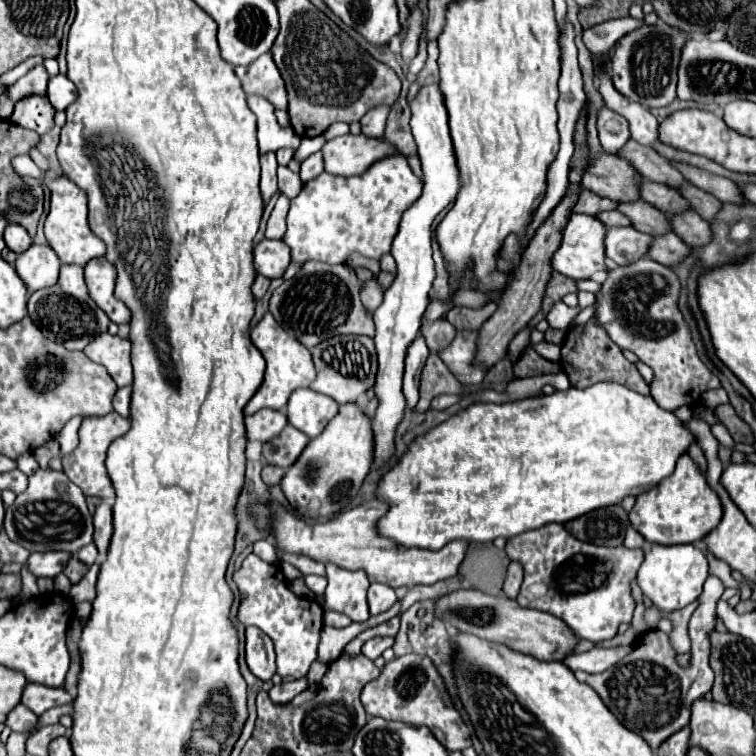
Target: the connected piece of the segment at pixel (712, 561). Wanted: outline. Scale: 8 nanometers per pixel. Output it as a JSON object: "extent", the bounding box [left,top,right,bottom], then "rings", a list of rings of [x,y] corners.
{"extent":[706,549,740,588],"rings":[[[706,549],[706,557],[708,557],[709,574],[716,575],[724,585],[730,585],[732,582],[732,586],[725,586],[726,588],[739,588],[740,584],[732,577],[731,568],[727,563],[712,557],[708,549]]]}

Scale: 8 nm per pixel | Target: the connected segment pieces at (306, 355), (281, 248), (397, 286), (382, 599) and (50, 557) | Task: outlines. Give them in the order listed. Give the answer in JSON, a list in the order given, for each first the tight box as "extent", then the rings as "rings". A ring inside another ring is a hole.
[{"extent":[244,313,316,415],"rings":[[[266,313],[262,317],[262,321],[250,331],[250,339],[266,359],[266,375],[264,375],[264,383],[260,385],[260,389],[254,393],[254,397],[244,407],[244,415],[254,415],[256,411],[260,411],[264,407],[284,409],[286,401],[294,389],[308,387],[316,379],[310,351],[298,339],[288,335],[270,313]]]},{"extent":[254,239,290,279],"rings":[[[264,239],[254,247],[254,267],[268,279],[282,277],[290,265],[290,247],[284,241]]]},{"extent":[372,85,462,467],"rings":[[[424,85],[418,97],[410,103],[412,109],[412,135],[418,145],[418,155],[422,161],[424,173],[424,193],[416,199],[402,215],[400,229],[392,243],[392,257],[398,265],[398,275],[390,289],[384,293],[382,305],[374,311],[376,323],[376,351],[378,351],[378,375],[376,375],[376,395],[380,405],[376,415],[372,417],[374,429],[374,465],[380,467],[394,453],[394,431],[404,415],[404,395],[402,395],[402,371],[404,371],[404,355],[406,347],[418,335],[422,313],[428,307],[428,291],[432,289],[432,281],[436,277],[434,259],[432,259],[432,223],[436,215],[456,199],[462,183],[460,171],[456,165],[456,153],[452,147],[452,137],[448,131],[448,111],[444,107],[444,99],[438,85]]]},{"extent":[368,583,398,615],"rings":[[[372,583],[368,589],[368,605],[370,605],[370,615],[378,615],[388,611],[394,603],[398,601],[396,591],[392,587],[380,585],[380,583]]]},{"extent":[28,551,70,577],"rings":[[[48,551],[48,553],[32,553],[28,557],[28,571],[34,577],[56,577],[64,565],[68,563],[70,555],[62,551]]]}]

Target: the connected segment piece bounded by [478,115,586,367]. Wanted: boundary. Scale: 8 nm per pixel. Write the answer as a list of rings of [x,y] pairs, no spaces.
[[[584,115],[580,117],[578,125],[576,125],[576,135],[574,135],[574,143],[576,143],[576,151],[572,157],[572,169],[570,169],[570,189],[566,193],[566,197],[562,199],[562,203],[552,211],[552,215],[542,223],[542,227],[536,231],[534,239],[530,241],[530,245],[524,249],[522,253],[522,263],[520,267],[514,271],[512,281],[506,285],[504,295],[498,303],[498,311],[480,327],[480,337],[478,337],[478,359],[482,359],[482,363],[486,367],[496,365],[508,351],[510,341],[514,339],[514,335],[526,327],[526,323],[538,313],[540,303],[542,303],[542,295],[544,295],[544,287],[552,275],[552,267],[550,267],[550,257],[554,255],[554,251],[558,249],[558,243],[562,239],[560,231],[566,225],[568,217],[570,217],[570,209],[580,193],[580,177],[582,171],[586,167],[586,129],[584,129]]]

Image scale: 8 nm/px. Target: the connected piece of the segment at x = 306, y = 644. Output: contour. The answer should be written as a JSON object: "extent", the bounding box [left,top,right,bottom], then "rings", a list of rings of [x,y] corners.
{"extent":[234,553,324,679],"rings":[[[254,553],[248,555],[242,567],[234,573],[234,581],[240,589],[240,607],[238,607],[238,621],[248,627],[254,625],[262,629],[272,641],[276,651],[276,665],[280,677],[294,677],[300,679],[308,673],[310,665],[316,659],[318,645],[320,645],[320,631],[322,631],[322,617],[324,609],[314,599],[304,599],[294,595],[288,589],[286,577],[278,565],[270,565],[256,557]]]}

